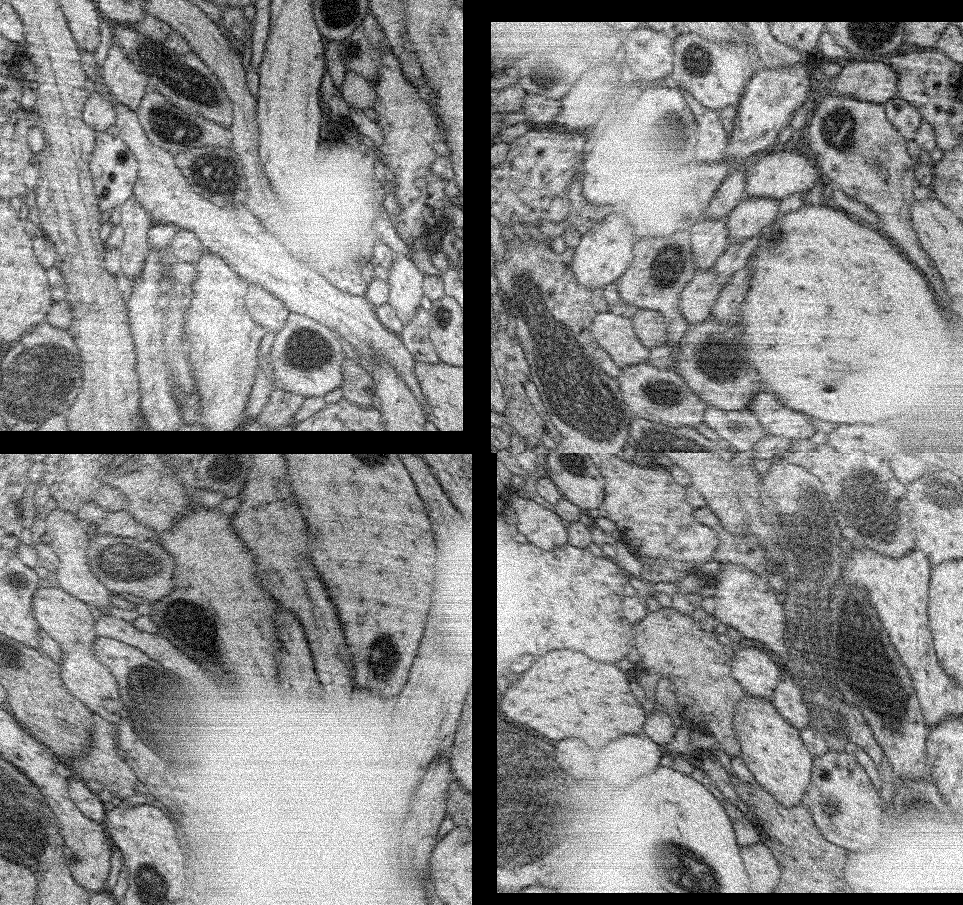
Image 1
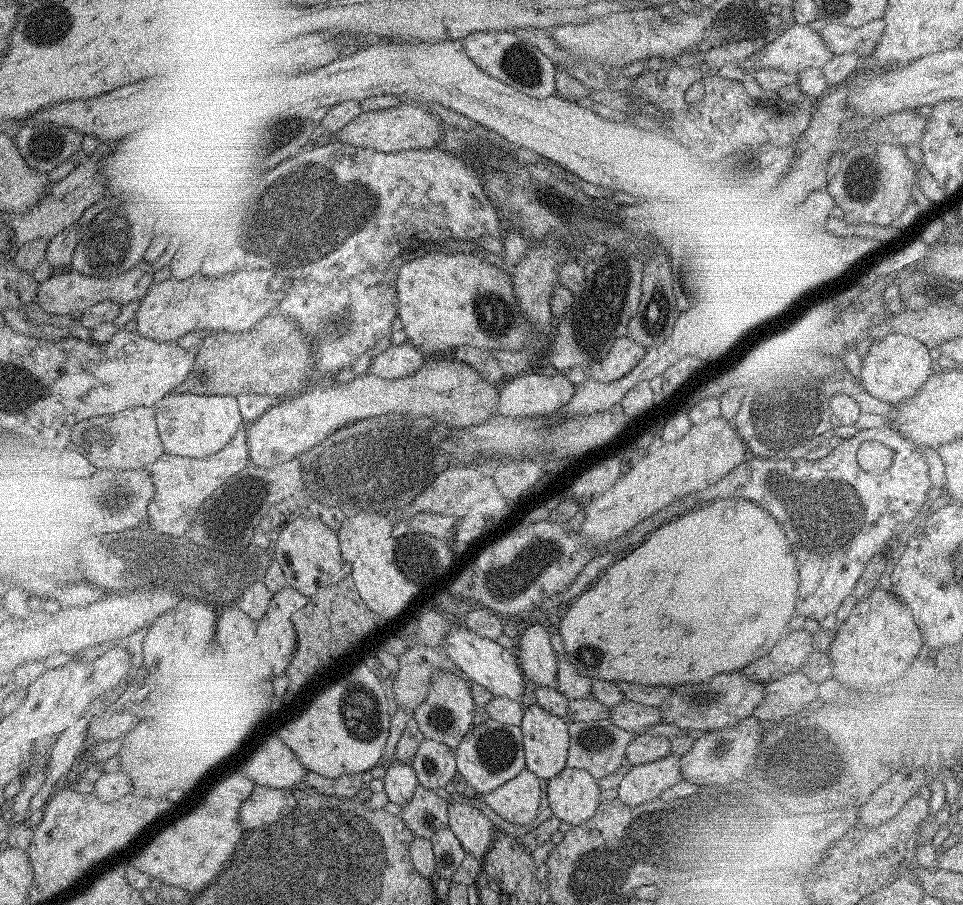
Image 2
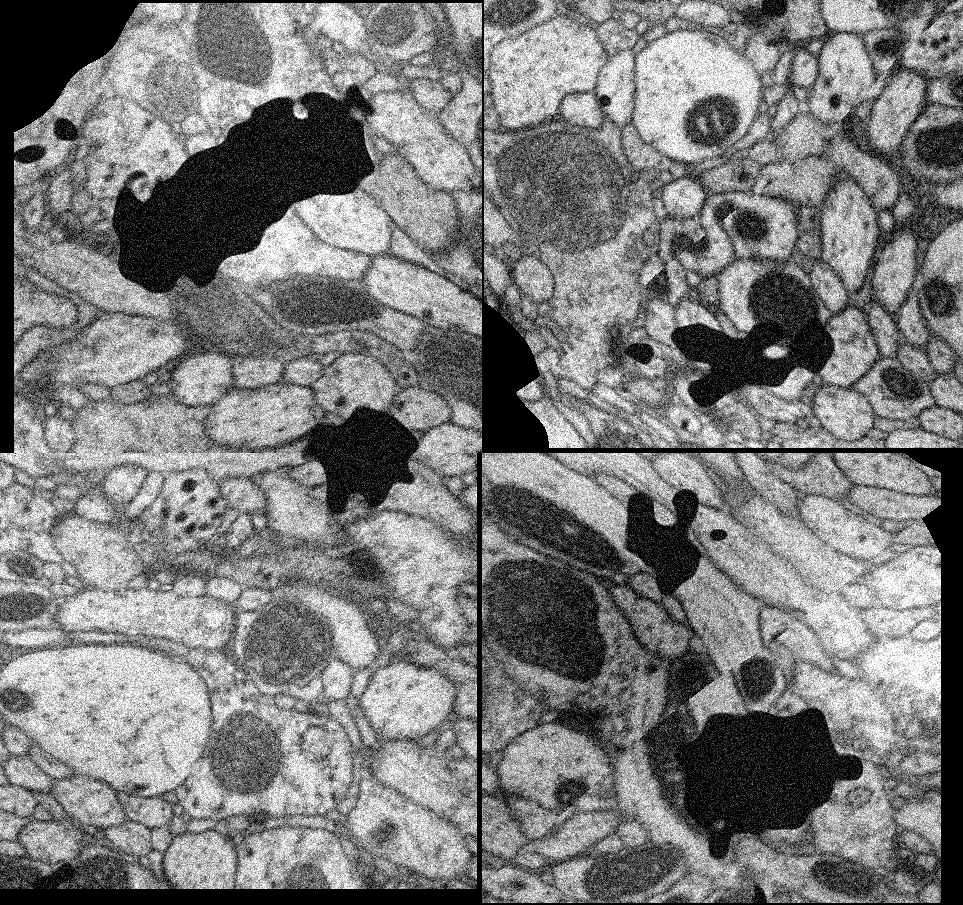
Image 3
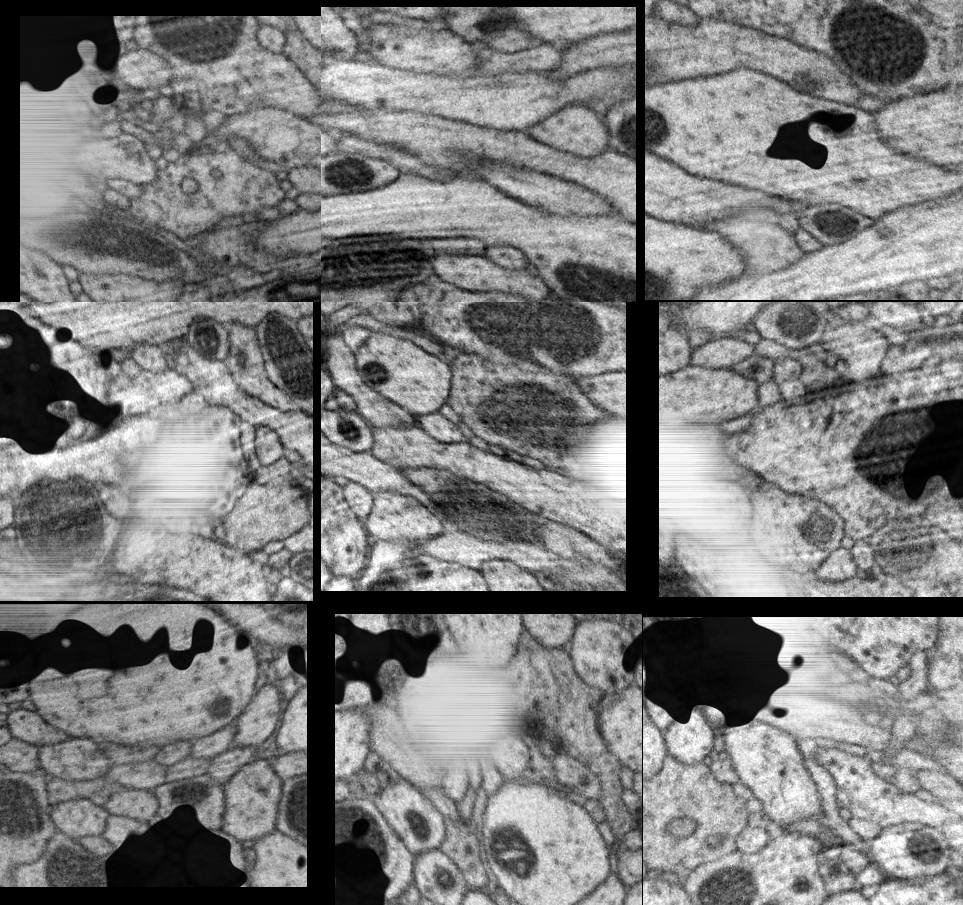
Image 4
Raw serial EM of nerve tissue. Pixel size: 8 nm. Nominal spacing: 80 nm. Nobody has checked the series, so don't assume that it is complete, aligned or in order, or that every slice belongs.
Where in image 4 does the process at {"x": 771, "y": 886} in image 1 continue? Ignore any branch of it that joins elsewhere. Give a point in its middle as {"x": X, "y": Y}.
{"x": 510, "y": 757}

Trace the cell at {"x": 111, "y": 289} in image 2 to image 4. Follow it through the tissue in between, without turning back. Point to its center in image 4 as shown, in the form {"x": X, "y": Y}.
{"x": 865, "y": 349}

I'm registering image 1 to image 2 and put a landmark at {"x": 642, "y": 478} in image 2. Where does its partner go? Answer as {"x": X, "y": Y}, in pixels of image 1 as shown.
{"x": 0, "y": 223}

